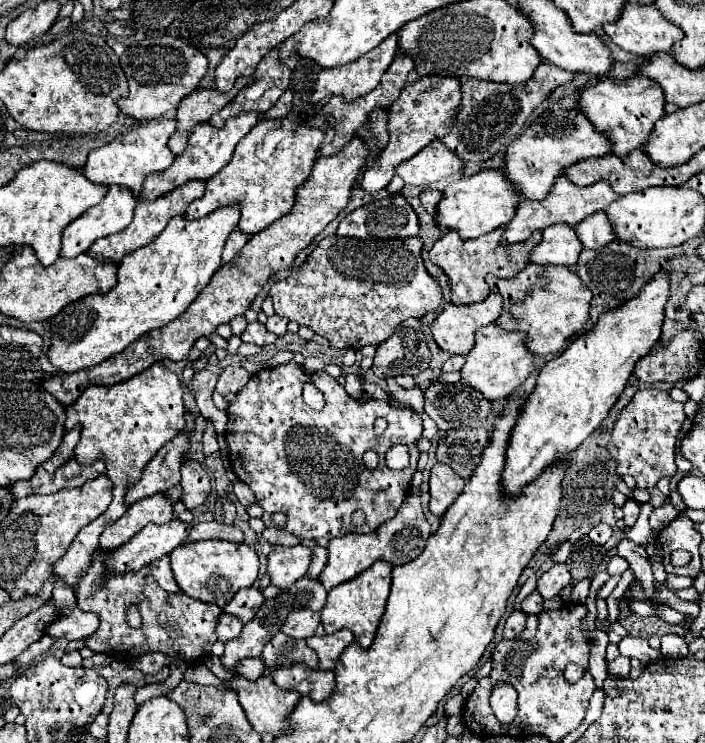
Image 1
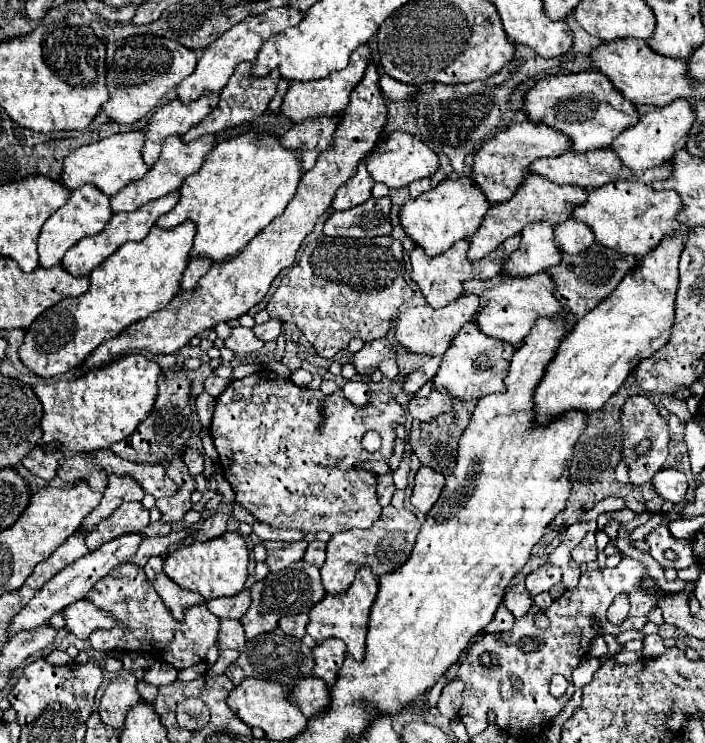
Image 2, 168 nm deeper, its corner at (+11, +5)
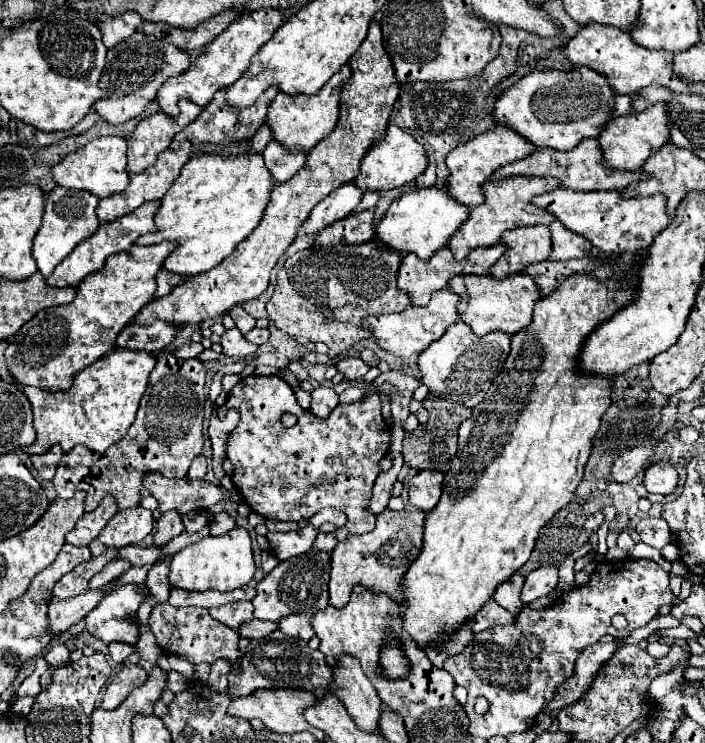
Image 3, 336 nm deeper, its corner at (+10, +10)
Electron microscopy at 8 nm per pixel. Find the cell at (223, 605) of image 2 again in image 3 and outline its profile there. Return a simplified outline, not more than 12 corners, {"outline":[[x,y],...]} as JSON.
{"outline":[[252,602],[212,608],[212,618],[238,630],[242,622],[252,620]]}

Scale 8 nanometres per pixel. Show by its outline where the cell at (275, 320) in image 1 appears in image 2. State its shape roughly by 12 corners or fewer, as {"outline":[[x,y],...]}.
{"outline":[[281,321],[255,325],[261,341],[273,341],[281,333]]}

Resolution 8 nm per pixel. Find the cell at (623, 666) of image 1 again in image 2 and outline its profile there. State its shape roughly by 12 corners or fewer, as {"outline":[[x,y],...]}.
{"outline":[[587,657],[573,671],[573,683],[581,689],[591,683],[601,663]]}

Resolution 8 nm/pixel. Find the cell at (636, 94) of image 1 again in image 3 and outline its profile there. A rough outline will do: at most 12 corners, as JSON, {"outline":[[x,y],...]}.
{"outline":[[586,66],[534,70],[496,122],[540,148],[598,138],[616,92]]}

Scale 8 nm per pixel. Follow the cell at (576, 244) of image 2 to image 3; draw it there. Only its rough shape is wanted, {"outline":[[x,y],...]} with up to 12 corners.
{"outline":[[558,220],[552,232],[550,260],[588,256],[592,244]]}

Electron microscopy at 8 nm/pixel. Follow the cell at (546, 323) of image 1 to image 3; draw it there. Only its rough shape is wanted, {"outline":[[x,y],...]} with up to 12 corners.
{"outline":[[526,272],[458,274],[460,320],[474,334],[514,334],[542,298]]}

